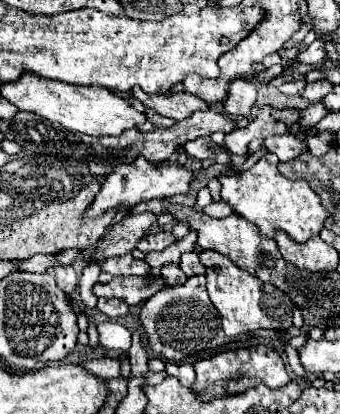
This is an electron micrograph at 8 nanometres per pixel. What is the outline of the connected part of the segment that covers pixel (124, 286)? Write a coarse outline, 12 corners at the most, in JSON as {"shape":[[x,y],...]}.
{"shape":[[113,277],[97,297],[139,305],[161,291],[163,277]]}

